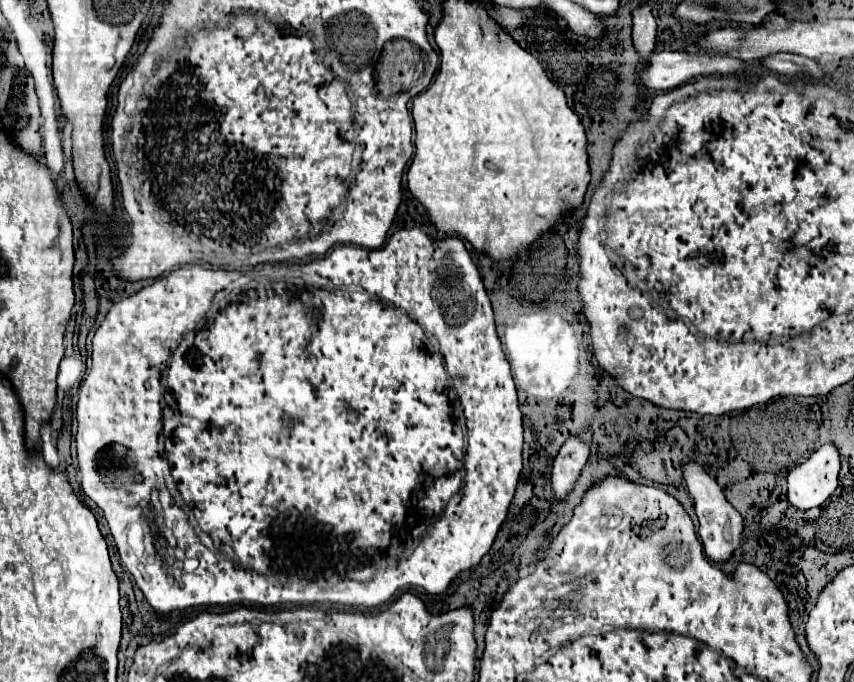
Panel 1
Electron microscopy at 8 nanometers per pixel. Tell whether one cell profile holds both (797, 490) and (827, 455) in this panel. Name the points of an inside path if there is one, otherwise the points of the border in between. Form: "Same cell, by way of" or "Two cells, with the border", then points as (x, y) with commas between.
Same cell, by way of (811, 471)

